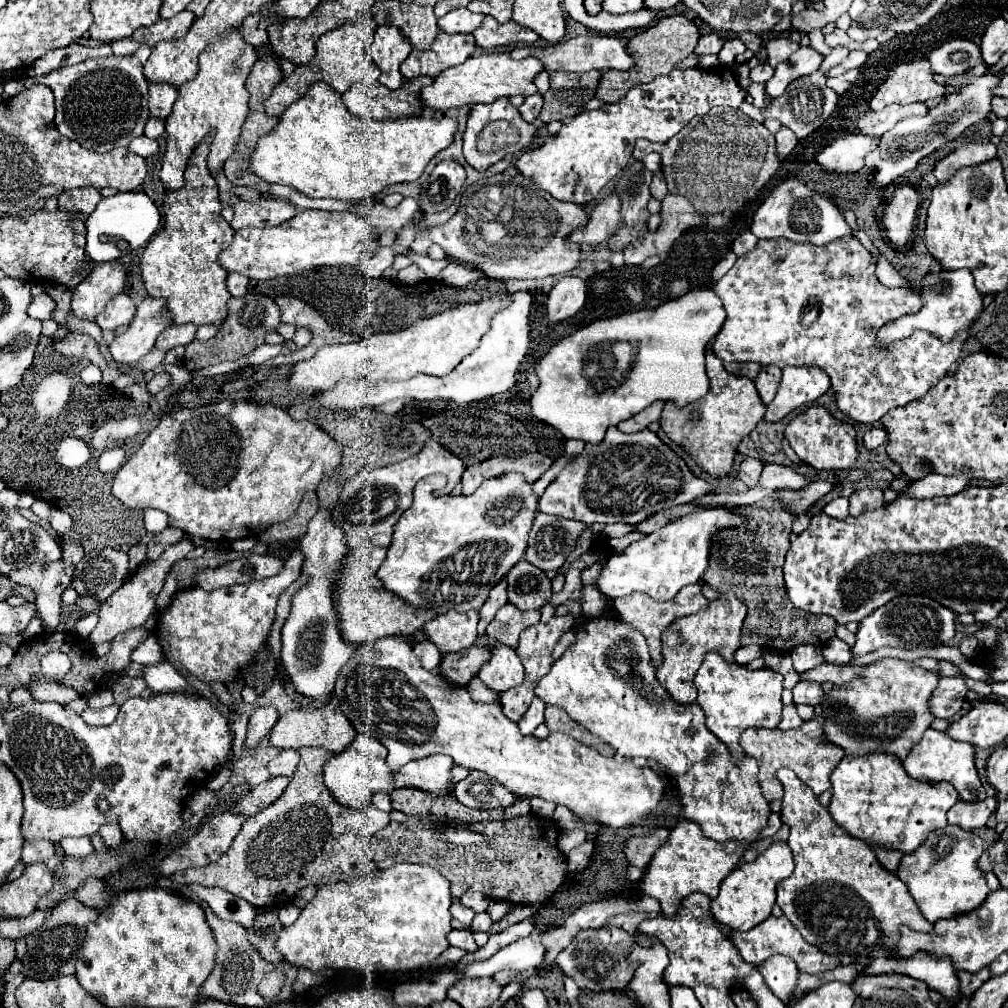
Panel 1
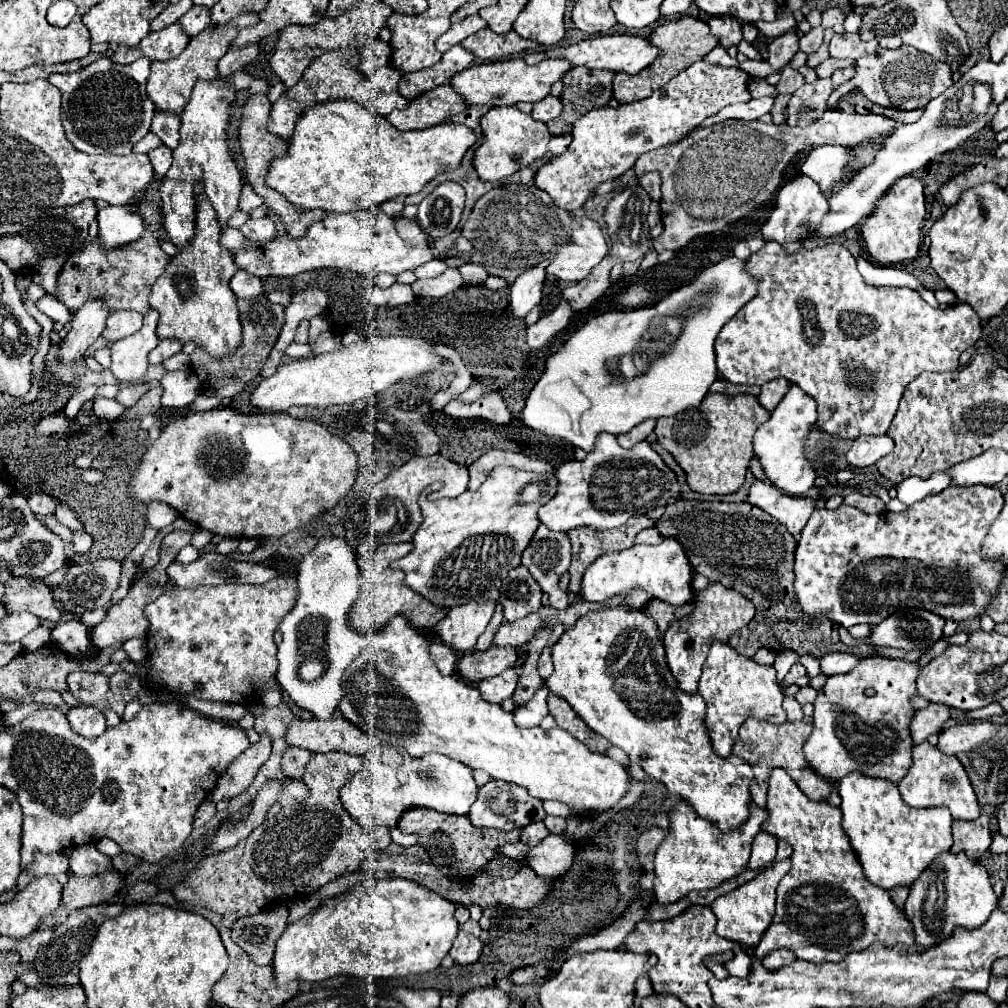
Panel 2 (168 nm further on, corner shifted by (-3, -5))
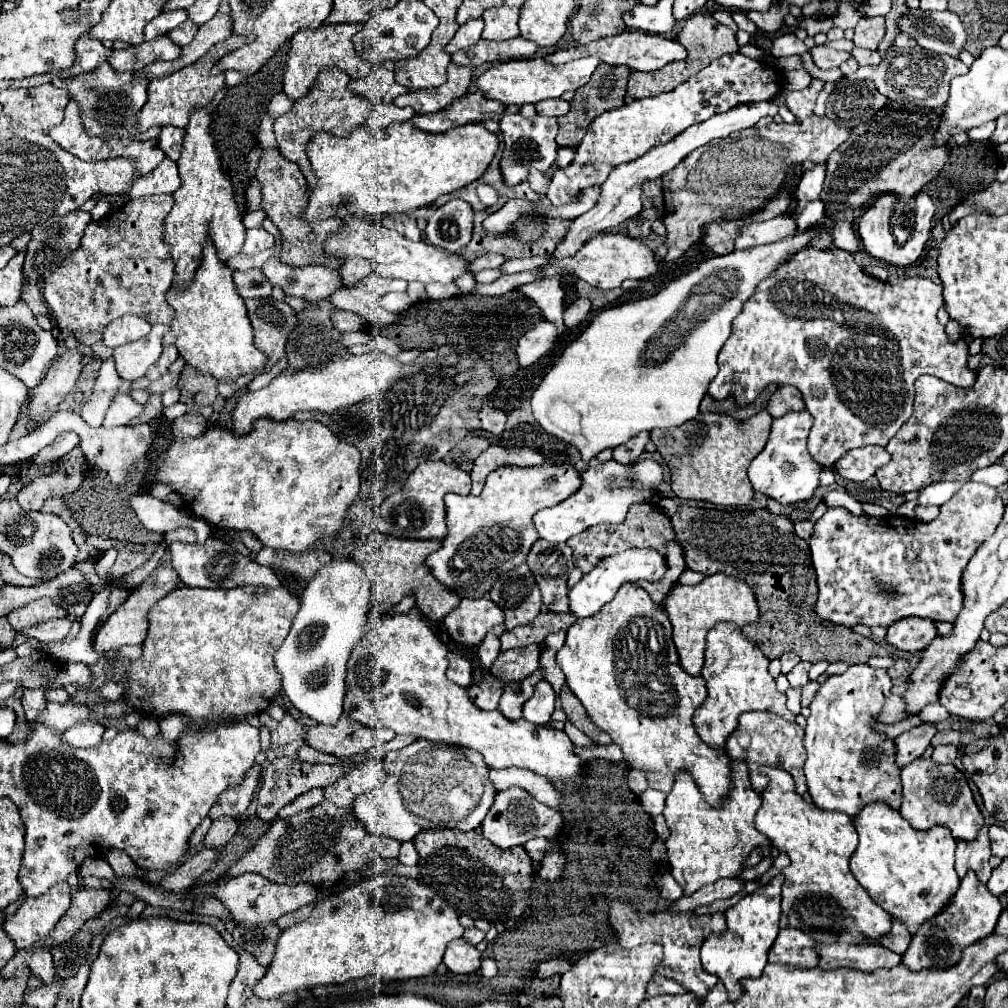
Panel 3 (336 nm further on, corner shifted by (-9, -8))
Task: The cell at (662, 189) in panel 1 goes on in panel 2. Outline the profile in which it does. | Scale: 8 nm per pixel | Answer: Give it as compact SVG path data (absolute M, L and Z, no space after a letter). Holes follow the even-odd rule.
M650 171L650 173L644 173L640 177L640 185L648 191L648 195L654 199L654 201L660 201L662 193L660 193L660 173L656 171Z

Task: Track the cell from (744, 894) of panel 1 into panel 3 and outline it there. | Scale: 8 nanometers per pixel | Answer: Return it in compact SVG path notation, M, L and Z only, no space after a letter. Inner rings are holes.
M782 874L772 878L760 890L744 896L736 906L724 912L726 932L710 934L700 948L700 962L708 974L714 974L726 986L728 998L738 1000L744 994L740 980L758 978L766 966L766 956L770 946L778 936L778 918L780 918L780 888Z

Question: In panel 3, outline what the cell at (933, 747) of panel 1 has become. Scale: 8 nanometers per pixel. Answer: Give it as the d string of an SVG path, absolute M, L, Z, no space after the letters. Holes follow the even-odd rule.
M918 758L900 772L902 806L900 816L910 822L914 830L930 830L932 826L946 826L954 840L974 840L984 826L984 816L978 810L964 774L954 764L934 764L932 758Z

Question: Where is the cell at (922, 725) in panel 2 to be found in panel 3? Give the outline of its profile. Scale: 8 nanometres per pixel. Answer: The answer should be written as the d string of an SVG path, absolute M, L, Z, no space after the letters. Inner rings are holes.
M926 722L922 726L918 726L918 728L912 728L912 730L904 732L904 734L900 734L898 738L894 738L898 768L904 768L910 762L914 762L916 758L920 758L934 734L936 734L936 728Z

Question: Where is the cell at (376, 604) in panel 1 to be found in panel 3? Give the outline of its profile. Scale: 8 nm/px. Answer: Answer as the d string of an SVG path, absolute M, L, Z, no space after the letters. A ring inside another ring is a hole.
M376 530L370 532L366 540L360 542L350 554L350 558L360 558L360 566L364 568L368 580L372 582L374 590L370 606L378 606L380 612L390 612L392 606L396 606L396 602L400 602L406 594L414 594L416 606L432 622L438 622L448 612L452 612L460 604L460 596L442 582L438 582L424 564L426 558L440 548L440 544L442 544L440 540L416 540L416 538L408 540L408 538L386 536Z

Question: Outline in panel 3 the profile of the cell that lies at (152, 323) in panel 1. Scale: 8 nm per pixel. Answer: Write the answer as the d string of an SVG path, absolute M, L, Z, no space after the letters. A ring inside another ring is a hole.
M154 324L152 332L136 342L114 348L116 370L124 380L138 380L162 354L162 336L168 332L166 324Z

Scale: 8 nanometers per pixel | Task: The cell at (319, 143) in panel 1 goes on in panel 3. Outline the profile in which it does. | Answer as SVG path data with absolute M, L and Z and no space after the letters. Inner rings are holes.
M398 122L378 132L360 126L350 134L350 138L336 138L328 132L318 132L308 144L306 152L318 182L310 192L304 220L346 218L350 214L380 216L430 206L440 196L452 194L482 178L484 170L490 166L492 158L498 152L498 136L488 132L482 124L466 124L462 128L452 128L446 134L432 134L416 128L412 122Z

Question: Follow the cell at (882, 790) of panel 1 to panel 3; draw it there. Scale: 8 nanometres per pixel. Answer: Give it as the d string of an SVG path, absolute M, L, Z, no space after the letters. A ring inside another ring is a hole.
M868 804L862 814L856 816L854 828L860 836L860 844L856 852L850 858L850 870L858 884L870 894L870 898L880 904L892 918L906 924L910 936L916 934L916 930L930 918L944 912L944 908L954 898L954 892L960 886L960 880L954 870L954 848L956 840L946 832L946 828L932 828L930 832L914 832L902 816L898 816L898 810L892 810L886 804Z

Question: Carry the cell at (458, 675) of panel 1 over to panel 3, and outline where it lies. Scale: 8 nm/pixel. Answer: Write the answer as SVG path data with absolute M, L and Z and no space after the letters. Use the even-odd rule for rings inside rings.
M540 646L506 650L500 652L490 674L502 682L520 682L540 668L538 658L540 658Z

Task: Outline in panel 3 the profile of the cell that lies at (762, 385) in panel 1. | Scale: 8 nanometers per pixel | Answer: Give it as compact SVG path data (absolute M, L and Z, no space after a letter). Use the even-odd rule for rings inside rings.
M780 386L772 394L766 410L768 410L768 414L772 418L780 418L780 416L784 416L786 412L792 412L792 410L794 412L800 412L800 410L804 410L802 394L794 386Z

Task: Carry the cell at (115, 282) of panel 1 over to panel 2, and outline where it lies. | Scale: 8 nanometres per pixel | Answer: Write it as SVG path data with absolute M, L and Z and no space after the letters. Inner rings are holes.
M92 297L86 301L72 319L72 329L68 337L60 343L58 357L62 363L72 363L86 355L88 347L102 335L106 327L106 319L110 315L110 309L106 301L100 297Z

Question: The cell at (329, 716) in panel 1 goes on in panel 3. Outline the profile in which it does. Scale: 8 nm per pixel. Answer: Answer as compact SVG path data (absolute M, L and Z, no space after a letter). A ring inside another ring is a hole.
M342 714L338 724L334 726L318 724L310 728L306 734L306 744L310 744L312 748L320 752L332 754L336 758L348 758L348 756L362 754L364 750L370 750L372 746L384 744L392 740L394 736L396 734L386 728L380 728L380 730L368 728L350 720L346 714Z

